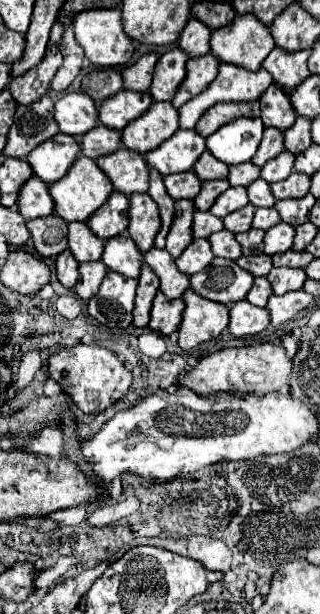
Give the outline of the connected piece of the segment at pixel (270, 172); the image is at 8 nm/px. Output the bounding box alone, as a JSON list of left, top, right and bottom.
[261,151,295,183]

